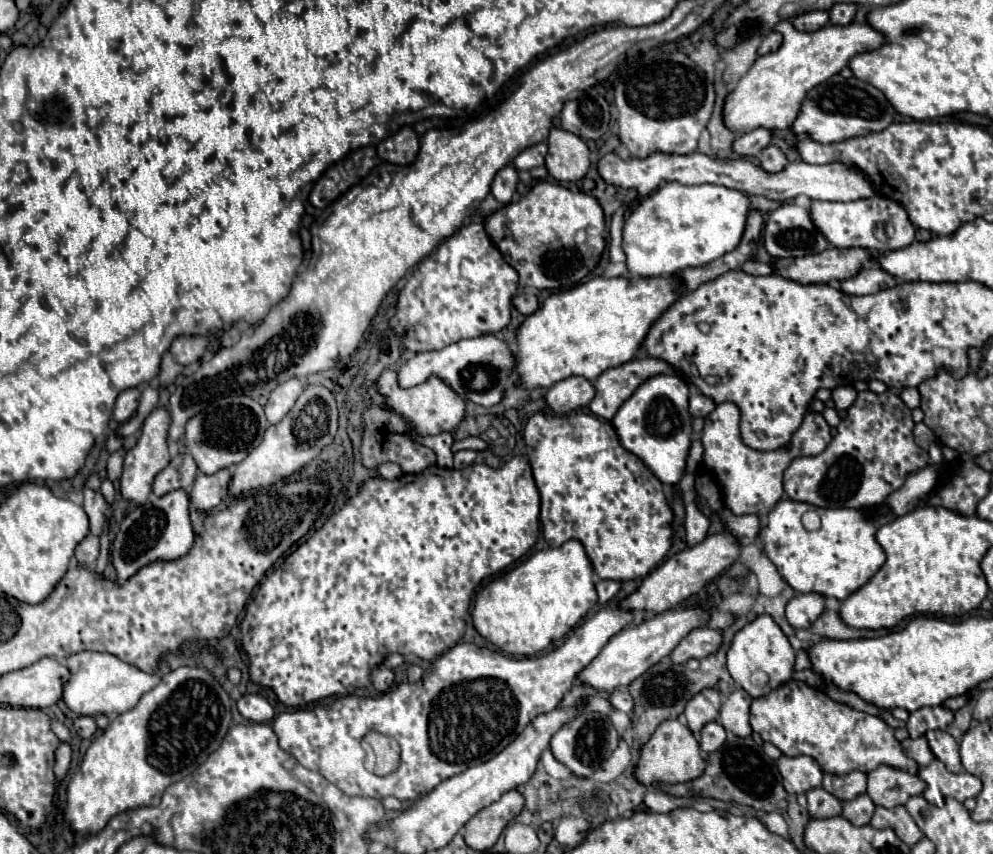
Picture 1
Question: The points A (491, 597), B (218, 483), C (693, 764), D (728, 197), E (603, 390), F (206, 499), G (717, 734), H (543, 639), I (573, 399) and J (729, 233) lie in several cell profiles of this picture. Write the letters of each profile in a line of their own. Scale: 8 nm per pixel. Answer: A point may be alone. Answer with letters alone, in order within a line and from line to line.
A H
B F
C
D J
E
G
I

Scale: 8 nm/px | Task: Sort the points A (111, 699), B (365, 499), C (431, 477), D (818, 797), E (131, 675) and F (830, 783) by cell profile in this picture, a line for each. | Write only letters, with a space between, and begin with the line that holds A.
A E
B C
D
F

